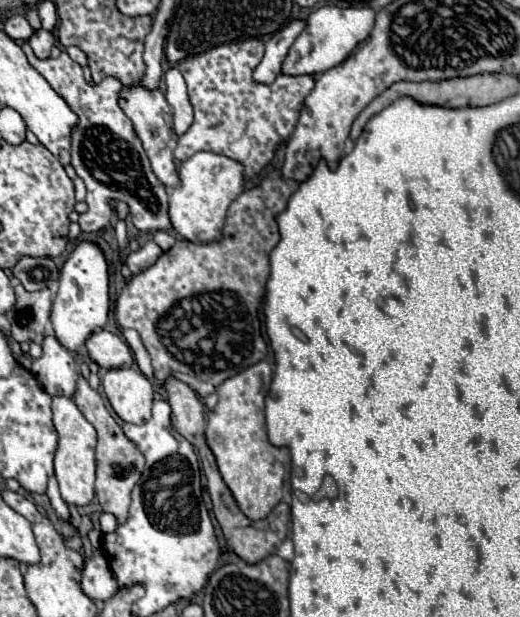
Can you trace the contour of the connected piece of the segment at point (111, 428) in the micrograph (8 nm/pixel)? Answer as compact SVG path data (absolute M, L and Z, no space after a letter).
M78 375L78 389L76 389L72 399L78 405L80 413L92 423L92 427L98 433L98 447L96 447L96 497L100 501L102 509L112 513L112 515L116 515L116 519L120 523L120 519L124 519L124 515L128 513L130 491L140 479L140 473L144 469L144 457L140 455L140 451L136 451L136 447L132 447L132 443L128 443L128 439L124 439L124 433L120 431L120 425L114 421L114 417L106 409L102 397L98 395L98 391L90 389L88 381L82 375Z

